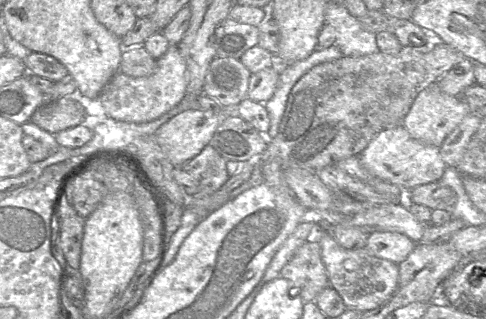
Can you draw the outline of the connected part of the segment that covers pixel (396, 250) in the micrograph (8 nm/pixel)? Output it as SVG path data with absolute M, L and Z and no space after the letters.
M377 231L368 235L365 248L370 254L399 265L415 246L414 241L401 233Z

